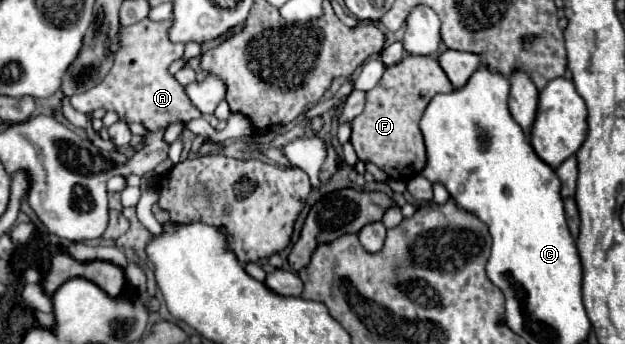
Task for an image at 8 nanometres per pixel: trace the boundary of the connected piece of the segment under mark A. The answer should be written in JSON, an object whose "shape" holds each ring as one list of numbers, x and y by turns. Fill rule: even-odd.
{"shape":[[143,18,133,26,123,28,123,52,117,52,115,64,109,74,91,90,69,98,71,106,83,114,91,114,97,108,115,110,125,122,141,122,147,128,167,128,173,122,187,122,199,118,201,112,191,104,185,88,169,74,169,66,183,56,185,44,173,44,169,40,169,28,173,20,155,22]]}

